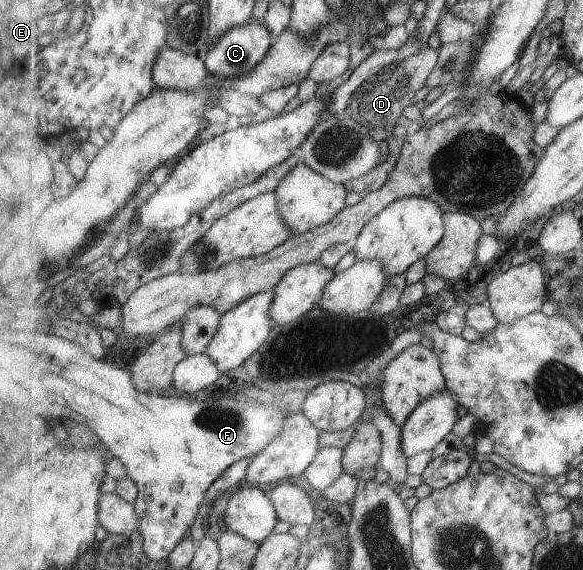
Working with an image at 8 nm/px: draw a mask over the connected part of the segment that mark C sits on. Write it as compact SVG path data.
M262 20L235 26L211 43L210 48L203 53L205 66L210 75L230 78L244 76L264 60L274 41L274 35Z

